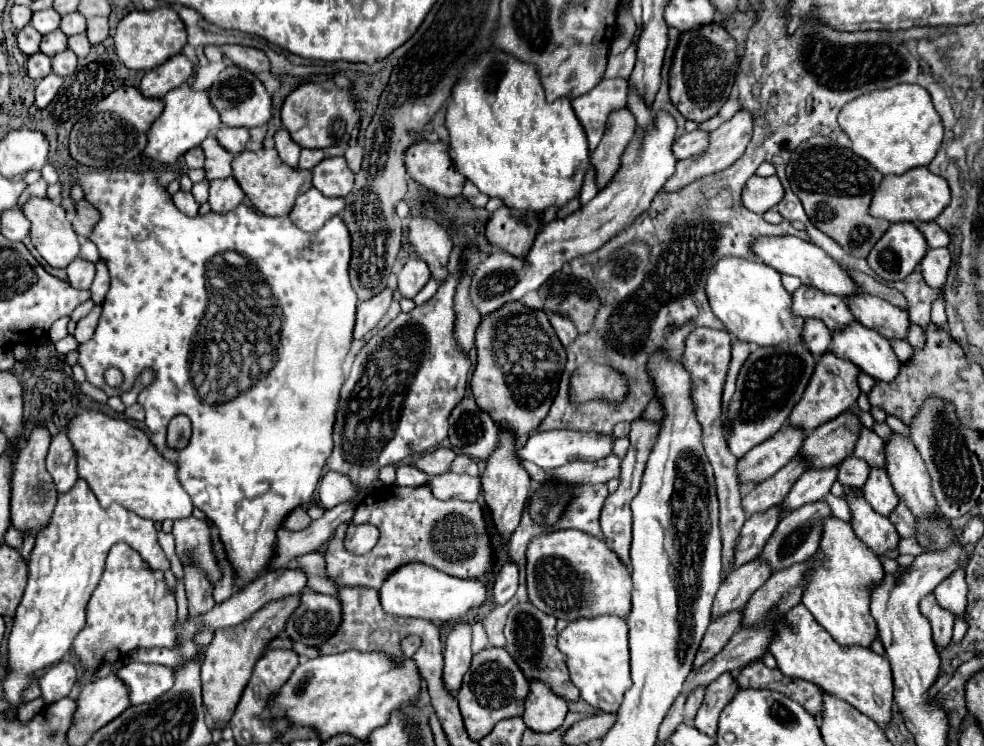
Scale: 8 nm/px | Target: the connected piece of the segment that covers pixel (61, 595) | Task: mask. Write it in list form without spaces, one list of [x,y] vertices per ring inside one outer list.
[[[76,480],[76,484],[72,486],[70,492],[58,494],[58,504],[54,508],[50,524],[44,530],[40,530],[36,536],[36,546],[34,546],[30,562],[28,562],[28,586],[26,586],[20,606],[16,610],[14,626],[8,636],[8,666],[6,666],[6,680],[2,682],[2,700],[6,700],[10,704],[10,708],[4,710],[2,714],[8,720],[14,720],[18,714],[18,708],[24,704],[22,694],[34,680],[34,674],[42,668],[58,664],[62,660],[62,656],[70,650],[74,636],[78,636],[78,632],[84,628],[88,600],[100,582],[108,550],[116,542],[126,542],[130,548],[134,548],[152,570],[168,570],[170,568],[170,562],[164,556],[164,552],[156,540],[156,526],[152,520],[140,518],[120,506],[102,508],[84,480]]]

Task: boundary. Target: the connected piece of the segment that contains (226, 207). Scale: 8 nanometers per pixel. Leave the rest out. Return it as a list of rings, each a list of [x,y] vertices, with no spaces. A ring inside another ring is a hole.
[[[228,176],[224,180],[210,182],[210,206],[214,212],[230,212],[244,202],[244,192],[238,188],[238,182]]]

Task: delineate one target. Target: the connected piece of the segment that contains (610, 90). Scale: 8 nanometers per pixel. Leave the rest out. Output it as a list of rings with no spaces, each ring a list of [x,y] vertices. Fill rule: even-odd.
[[[622,78],[602,80],[592,88],[592,92],[572,100],[572,108],[586,132],[590,152],[596,150],[604,136],[610,108],[622,108],[626,104],[626,86],[628,82]]]

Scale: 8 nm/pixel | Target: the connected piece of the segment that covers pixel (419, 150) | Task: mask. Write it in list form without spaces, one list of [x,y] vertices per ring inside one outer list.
[[[420,140],[406,152],[408,174],[422,186],[434,190],[440,196],[458,196],[464,186],[464,176],[456,172],[456,166],[448,154],[446,142]]]

